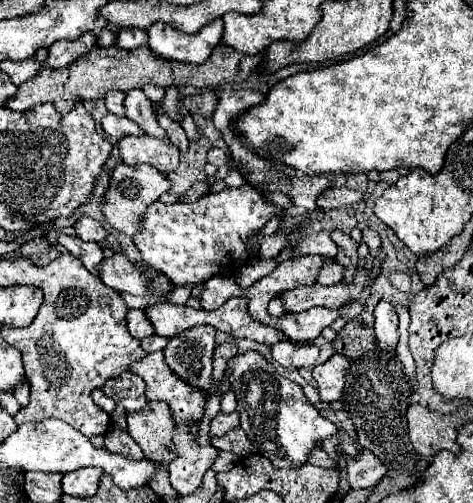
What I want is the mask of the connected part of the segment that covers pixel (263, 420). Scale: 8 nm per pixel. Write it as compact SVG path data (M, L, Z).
M255 350L233 356L227 362L225 376L237 398L237 414L241 428L255 446L255 450L267 456L275 468L297 468L307 462L311 448L317 446L319 438L337 434L331 420L323 418L319 410L305 398L303 388L277 372L275 364L263 358Z

